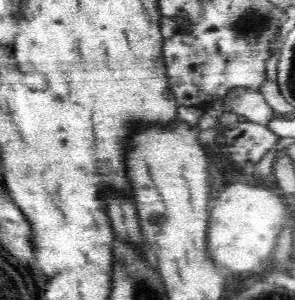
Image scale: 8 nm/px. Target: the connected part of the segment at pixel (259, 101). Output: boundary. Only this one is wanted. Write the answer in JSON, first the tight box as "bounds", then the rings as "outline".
{"bounds":[224,88,275,126],"outline":[[[235,88],[227,92],[224,110],[244,116],[247,121],[266,126],[275,119],[274,110],[267,104],[265,97],[257,90]]]}

